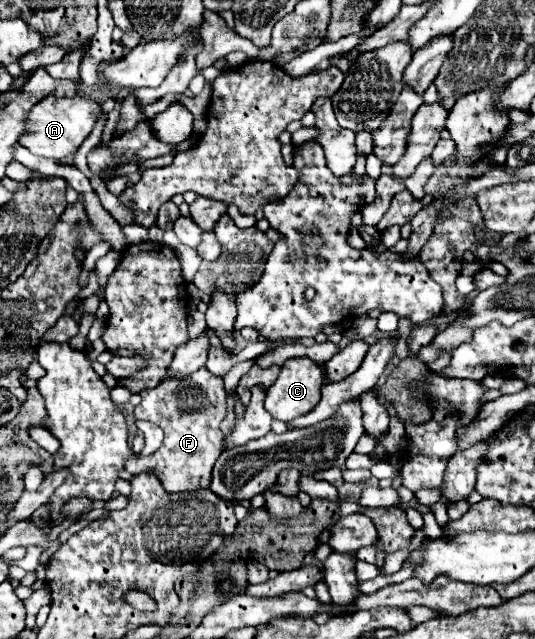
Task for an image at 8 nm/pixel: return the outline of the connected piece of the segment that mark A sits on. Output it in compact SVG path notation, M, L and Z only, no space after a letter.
M46 96L28 112L26 128L24 134L20 136L20 144L28 148L32 154L60 160L66 158L68 154L74 154L80 148L80 144L88 138L98 118L100 118L100 104L88 98Z

